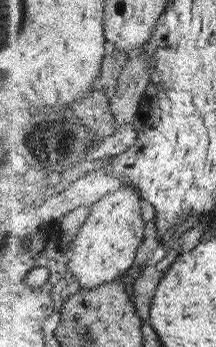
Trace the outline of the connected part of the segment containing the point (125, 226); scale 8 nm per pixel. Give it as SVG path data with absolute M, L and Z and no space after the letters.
M123 185L102 197L92 207L92 212L74 239L68 269L78 278L81 288L96 289L104 283L119 280L136 260L146 236L146 222L142 214L142 191L136 186Z

